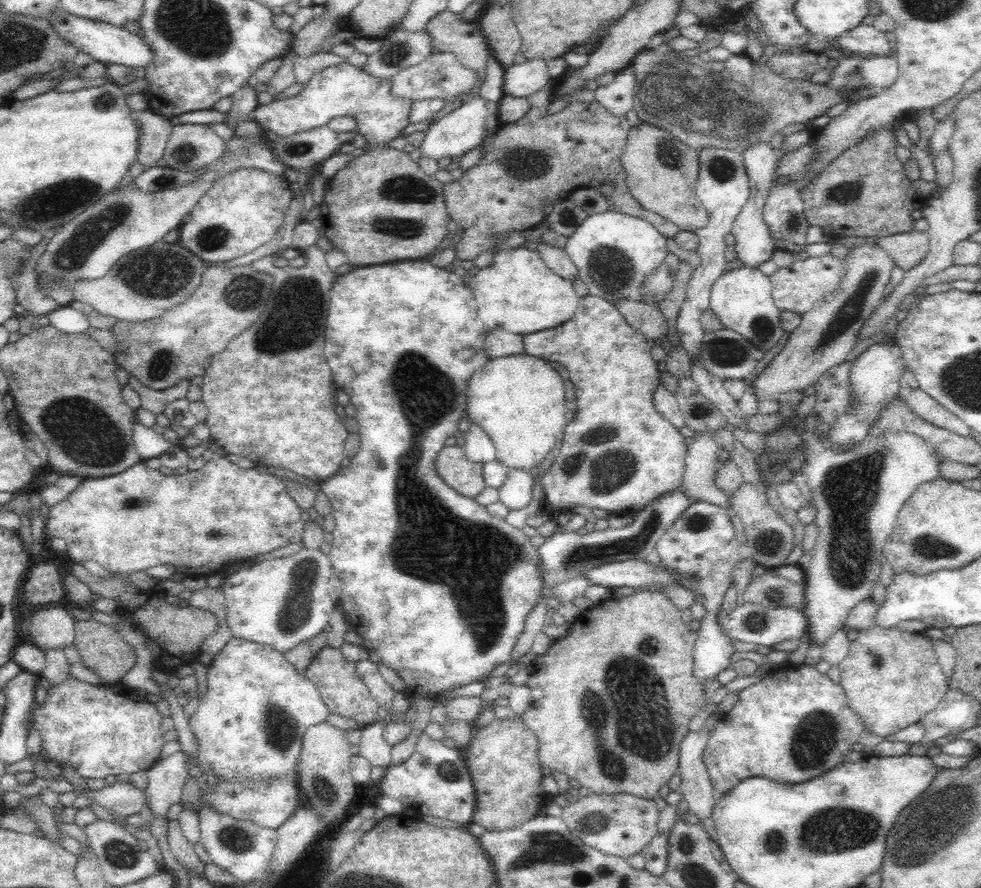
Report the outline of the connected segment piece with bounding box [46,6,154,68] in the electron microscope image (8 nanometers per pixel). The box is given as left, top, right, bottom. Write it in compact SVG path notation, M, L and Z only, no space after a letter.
M60 6L56 7L56 10L50 13L50 18L46 20L64 41L72 44L78 51L92 56L95 61L100 61L107 65L121 64L125 67L146 68L151 59L154 58L150 47L144 44L142 38L131 34L128 30L121 28L121 26L114 26L108 22L93 22L88 18L79 18Z

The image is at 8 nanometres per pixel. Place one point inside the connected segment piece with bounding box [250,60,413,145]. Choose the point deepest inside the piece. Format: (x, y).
(341, 90)

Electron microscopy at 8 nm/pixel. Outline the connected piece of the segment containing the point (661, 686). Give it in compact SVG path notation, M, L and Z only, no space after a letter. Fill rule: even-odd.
M642 590L622 598L607 598L588 608L570 623L568 636L553 641L544 654L534 657L532 674L537 685L543 689L543 696L533 701L530 708L520 717L530 730L538 737L538 756L541 766L550 767L552 772L561 771L568 778L578 780L579 786L584 786L592 794L620 794L628 793L640 798L653 799L664 784L670 782L672 774L676 772L679 763L679 748L682 739L689 733L688 722L698 714L702 714L705 704L705 684L708 680L697 680L693 675L693 646L698 632L691 632L690 626L682 620L682 610L666 594L660 591Z

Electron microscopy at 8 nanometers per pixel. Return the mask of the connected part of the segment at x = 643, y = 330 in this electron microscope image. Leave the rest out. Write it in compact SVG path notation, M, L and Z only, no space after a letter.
M623 298L612 302L626 322L647 339L661 340L667 334L668 325L661 308L648 305L635 298Z

